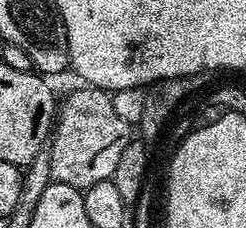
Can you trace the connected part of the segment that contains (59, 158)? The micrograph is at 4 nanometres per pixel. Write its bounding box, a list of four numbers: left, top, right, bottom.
[48,84,132,192]

